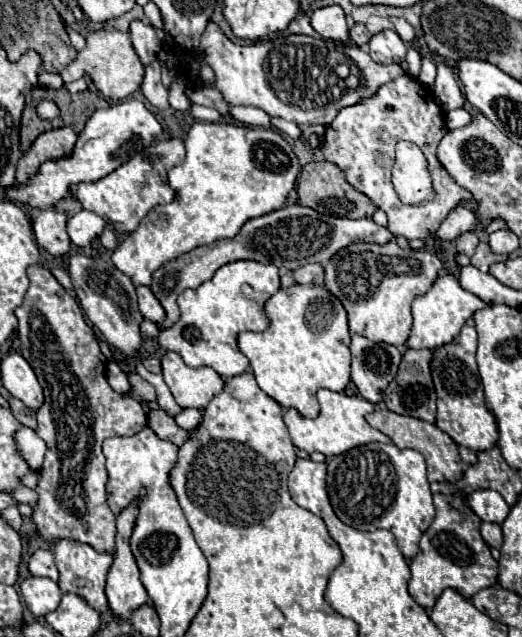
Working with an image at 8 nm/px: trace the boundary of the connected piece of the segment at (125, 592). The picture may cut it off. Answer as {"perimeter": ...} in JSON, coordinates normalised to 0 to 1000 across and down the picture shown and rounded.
{"perimeter":[[[257,782],[234,804],[222,807],[222,829],[226,829],[222,863],[218,863],[218,882],[215,882],[215,892],[207,898],[207,914],[203,914],[203,936],[207,936],[211,958],[238,973],[249,973],[253,961],[284,945],[284,929],[280,929],[280,923],[268,911],[268,895],[264,895],[264,885],[257,885],[257,873],[253,873],[253,863],[249,863],[249,841],[253,841],[253,832],[261,826],[268,785],[272,782]]]}

